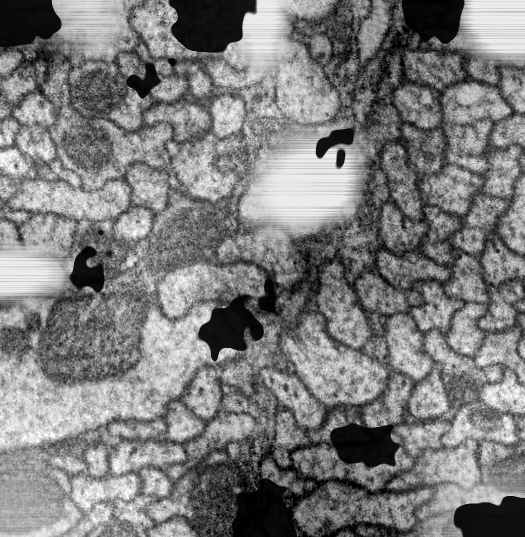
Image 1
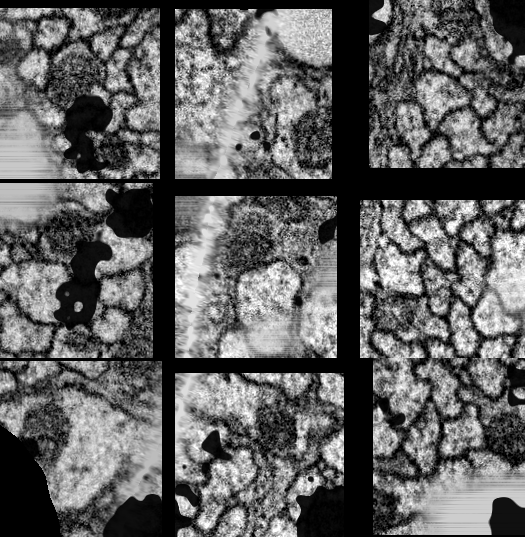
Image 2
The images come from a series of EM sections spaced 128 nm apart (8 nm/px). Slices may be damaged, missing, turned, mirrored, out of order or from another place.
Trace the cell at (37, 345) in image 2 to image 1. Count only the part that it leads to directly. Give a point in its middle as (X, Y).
(46, 235)

